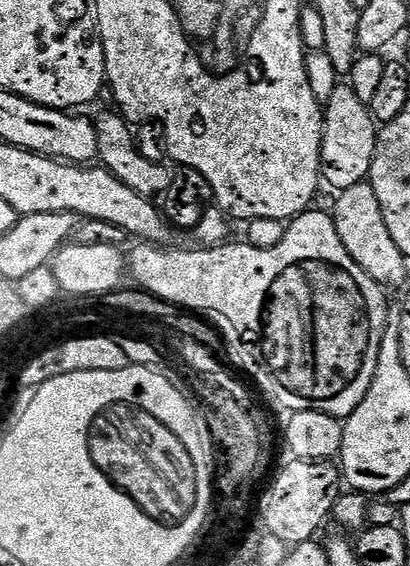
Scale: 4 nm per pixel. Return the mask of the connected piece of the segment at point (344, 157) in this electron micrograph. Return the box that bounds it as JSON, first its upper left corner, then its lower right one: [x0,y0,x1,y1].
[320,83,378,190]

